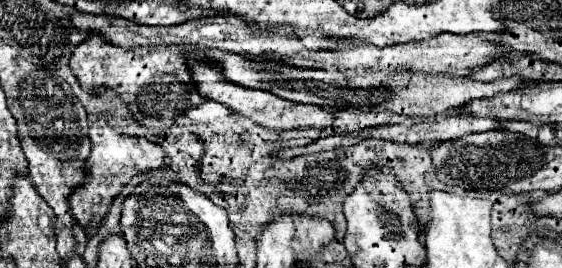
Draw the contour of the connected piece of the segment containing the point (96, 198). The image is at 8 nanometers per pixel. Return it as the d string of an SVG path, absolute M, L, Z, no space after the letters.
M107 111L99 113L97 119L91 123L89 141L91 141L91 155L85 159L87 175L85 175L85 181L73 189L73 195L69 197L69 205L71 205L71 213L77 219L77 223L91 237L95 235L95 227L103 221L105 213L109 211L113 197L123 191L123 185L135 173L163 167L165 153L157 143L151 143L145 137L131 137L131 135L119 133L119 127L109 125Z

